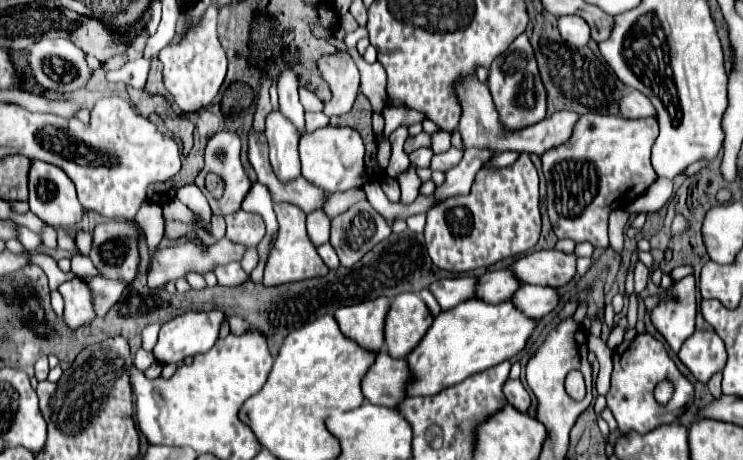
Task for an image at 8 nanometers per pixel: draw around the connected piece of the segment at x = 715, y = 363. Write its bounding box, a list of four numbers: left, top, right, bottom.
[678,331,726,383]

